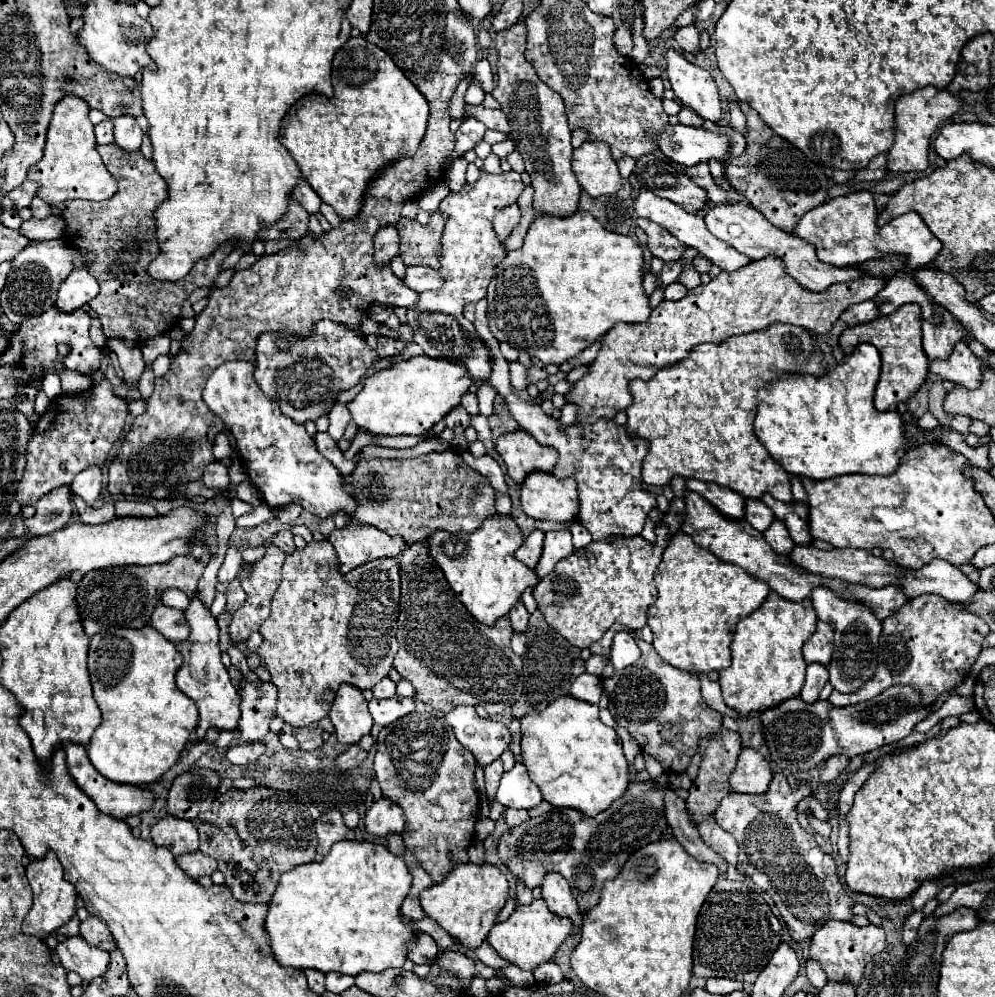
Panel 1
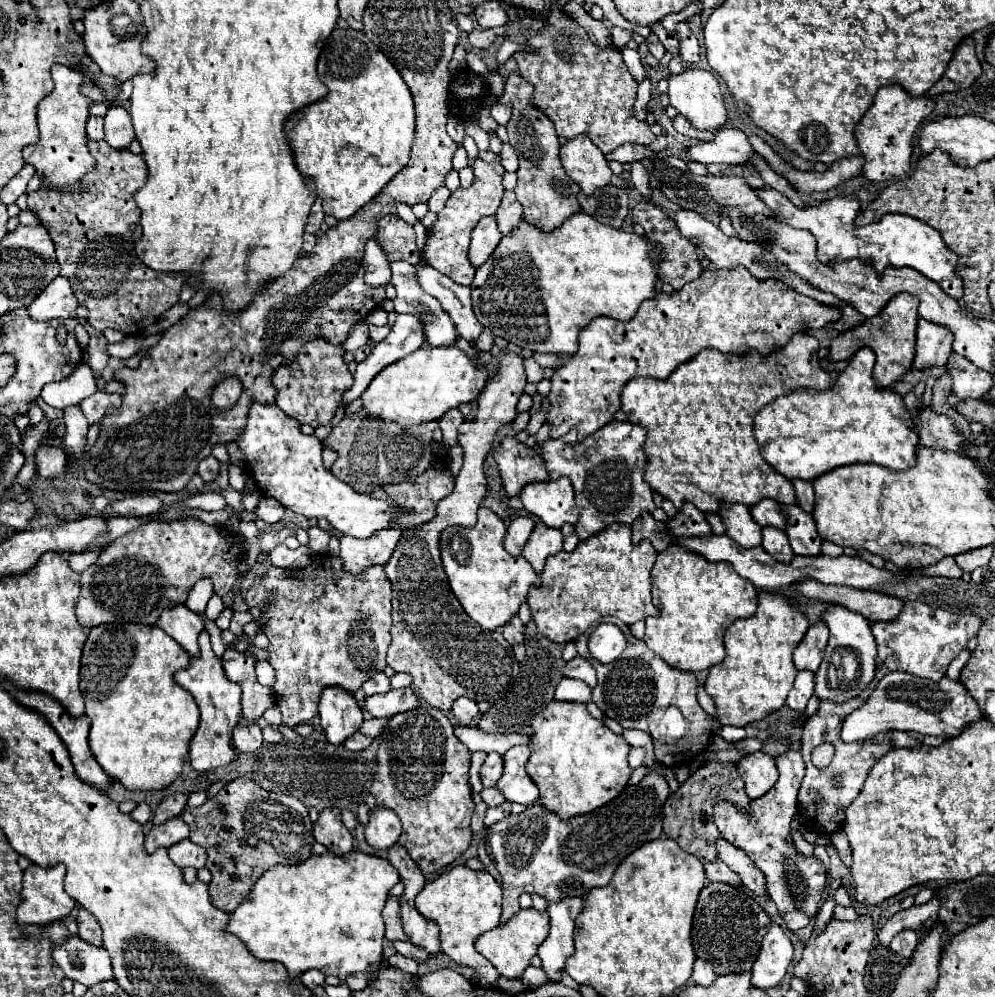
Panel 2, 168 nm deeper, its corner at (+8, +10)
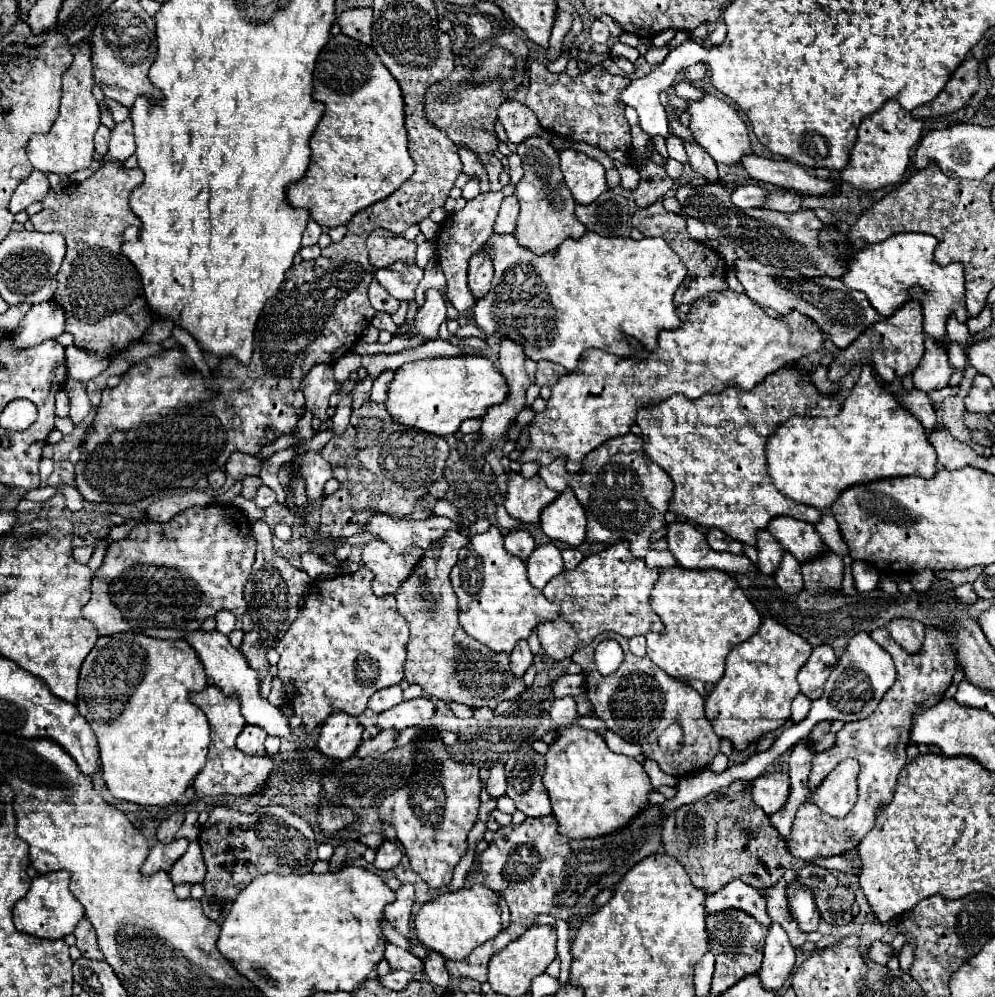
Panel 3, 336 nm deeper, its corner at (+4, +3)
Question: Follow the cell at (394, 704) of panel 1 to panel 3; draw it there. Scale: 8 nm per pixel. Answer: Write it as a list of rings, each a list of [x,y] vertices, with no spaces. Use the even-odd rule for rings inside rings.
[[[420,696],[408,702],[400,702],[398,706],[376,716],[376,722],[382,730],[404,730],[410,726],[418,726],[422,720],[432,718],[434,704],[432,700]]]

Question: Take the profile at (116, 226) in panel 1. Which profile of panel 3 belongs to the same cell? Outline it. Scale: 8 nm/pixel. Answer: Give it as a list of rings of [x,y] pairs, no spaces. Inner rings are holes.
[[[106,160],[90,178],[74,182],[62,192],[48,192],[42,210],[30,216],[34,230],[58,232],[66,238],[66,258],[58,272],[58,288],[54,302],[62,304],[68,322],[66,332],[74,334],[74,346],[114,354],[144,336],[146,328],[156,320],[146,304],[142,278],[134,264],[122,252],[122,232],[140,218],[130,208],[130,194],[144,182],[140,168],[124,168],[118,160]]]

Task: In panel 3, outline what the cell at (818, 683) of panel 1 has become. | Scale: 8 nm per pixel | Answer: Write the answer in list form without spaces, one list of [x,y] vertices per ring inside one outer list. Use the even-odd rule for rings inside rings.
[[[798,694],[796,698],[794,698],[794,702],[792,702],[792,722],[794,724],[798,724],[800,720],[804,720],[806,718],[806,714],[808,714],[808,710],[810,710],[810,698],[806,696],[806,694]]]

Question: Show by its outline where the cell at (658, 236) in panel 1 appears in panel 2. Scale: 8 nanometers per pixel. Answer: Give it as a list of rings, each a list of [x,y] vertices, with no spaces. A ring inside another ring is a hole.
[[[640,201],[634,209],[632,209],[632,221],[634,223],[640,223],[646,231],[646,237],[654,243],[660,243],[664,247],[664,261],[658,265],[658,275],[660,275],[660,281],[664,283],[670,283],[676,291],[682,289],[682,285],[698,279],[702,275],[702,265],[698,261],[698,255],[696,255],[696,247],[678,231],[676,223],[670,219],[670,215],[666,211],[662,211],[658,205],[650,203],[650,201]]]

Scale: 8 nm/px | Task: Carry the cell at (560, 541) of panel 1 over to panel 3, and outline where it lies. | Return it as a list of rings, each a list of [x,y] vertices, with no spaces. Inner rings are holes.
[[[542,544],[534,548],[526,566],[528,566],[528,580],[532,582],[532,586],[544,588],[550,578],[558,576],[564,570],[562,552],[554,544]]]

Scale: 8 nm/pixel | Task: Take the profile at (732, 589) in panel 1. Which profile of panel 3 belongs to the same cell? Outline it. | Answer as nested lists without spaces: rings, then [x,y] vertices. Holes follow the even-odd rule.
[[[682,566],[662,568],[650,598],[654,612],[664,622],[664,630],[658,634],[646,634],[646,654],[668,676],[678,680],[702,680],[716,684],[724,674],[724,658],[728,656],[732,646],[750,638],[760,626],[760,614],[756,612],[754,604],[746,598],[738,582],[734,582],[734,578],[722,570],[686,570]]]

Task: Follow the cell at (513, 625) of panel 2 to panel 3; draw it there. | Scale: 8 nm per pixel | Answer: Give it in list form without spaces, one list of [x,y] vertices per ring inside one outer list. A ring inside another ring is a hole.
[[[520,640],[514,646],[514,650],[510,652],[510,668],[514,670],[514,674],[522,676],[528,670],[530,664],[532,664],[532,652],[528,648],[528,642],[526,640]]]

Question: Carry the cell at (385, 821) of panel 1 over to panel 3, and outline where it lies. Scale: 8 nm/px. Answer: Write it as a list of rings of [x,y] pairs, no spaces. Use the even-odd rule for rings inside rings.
[[[384,840],[380,844],[380,848],[376,850],[376,860],[374,860],[374,866],[378,870],[390,870],[394,868],[402,858],[402,850],[400,846],[394,842],[394,840]]]

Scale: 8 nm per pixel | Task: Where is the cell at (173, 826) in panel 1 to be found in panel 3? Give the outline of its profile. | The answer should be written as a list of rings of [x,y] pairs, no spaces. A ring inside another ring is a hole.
[[[176,838],[174,842],[162,844],[156,842],[154,848],[150,848],[150,854],[146,858],[146,862],[142,864],[142,874],[154,874],[158,870],[170,870],[170,866],[186,852],[188,848],[188,840],[186,838]]]

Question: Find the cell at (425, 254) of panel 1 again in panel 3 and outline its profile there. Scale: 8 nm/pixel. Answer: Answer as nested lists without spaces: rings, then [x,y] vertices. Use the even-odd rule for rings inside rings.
[[[380,228],[368,236],[366,246],[368,246],[368,254],[370,254],[370,264],[374,268],[386,268],[396,262],[414,264],[414,258],[416,258],[414,240],[406,240],[400,234],[382,232]]]

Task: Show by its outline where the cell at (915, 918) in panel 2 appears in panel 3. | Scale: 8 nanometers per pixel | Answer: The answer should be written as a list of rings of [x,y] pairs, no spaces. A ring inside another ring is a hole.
[[[874,942],[872,948],[868,950],[868,956],[870,956],[870,960],[874,960],[878,964],[886,964],[894,956],[894,948],[884,942]]]

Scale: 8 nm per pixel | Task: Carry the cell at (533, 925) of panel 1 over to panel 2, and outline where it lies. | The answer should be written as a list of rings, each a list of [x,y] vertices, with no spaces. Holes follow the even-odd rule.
[[[522,909],[506,925],[500,925],[480,935],[476,941],[476,951],[484,955],[502,977],[520,979],[524,969],[530,965],[532,957],[538,953],[538,947],[546,939],[548,931],[550,931],[550,917],[546,913],[540,913],[536,909]]]

